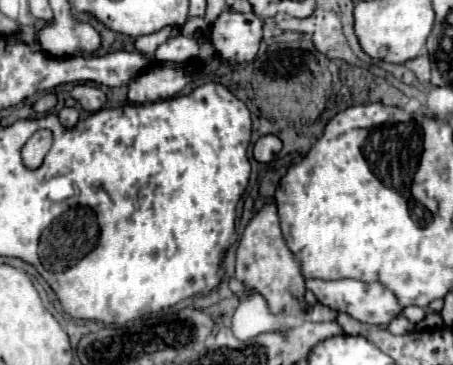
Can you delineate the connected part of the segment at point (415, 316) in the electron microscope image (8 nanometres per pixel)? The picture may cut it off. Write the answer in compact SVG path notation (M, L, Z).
M406 306L406 308L402 308L402 316L408 318L410 322L420 322L426 316L426 310L418 308L418 306Z

